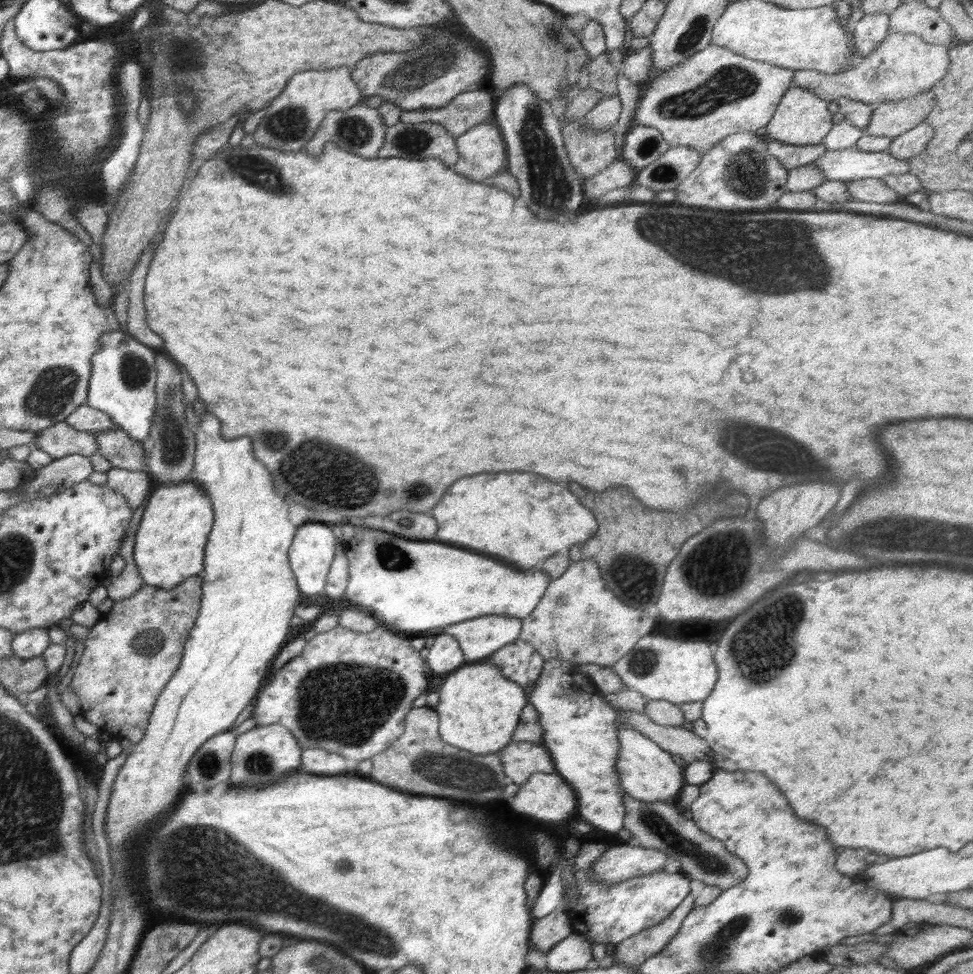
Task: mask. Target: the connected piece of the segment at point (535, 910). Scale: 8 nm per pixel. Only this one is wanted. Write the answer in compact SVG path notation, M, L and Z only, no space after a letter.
M558 869L551 870L544 875L544 878L540 894L530 909L534 920L544 918L547 914L560 908L559 904L563 900L563 892L565 892L565 885Z

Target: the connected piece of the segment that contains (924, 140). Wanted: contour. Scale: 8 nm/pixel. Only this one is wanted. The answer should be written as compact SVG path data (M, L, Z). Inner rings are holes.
M917 124L914 128L907 130L904 134L893 139L892 144L886 150L892 158L908 160L918 156L924 151L930 139L933 137L935 128L930 124Z

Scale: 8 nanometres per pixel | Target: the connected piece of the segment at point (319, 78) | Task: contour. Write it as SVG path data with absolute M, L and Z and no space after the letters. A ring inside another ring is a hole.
M346 66L332 68L332 70L306 70L306 72L294 74L284 87L284 90L276 98L273 98L273 101L269 104L268 112L253 133L254 142L266 148L300 151L314 136L326 113L331 110L348 110L362 100L364 100L364 96L352 80L350 68Z

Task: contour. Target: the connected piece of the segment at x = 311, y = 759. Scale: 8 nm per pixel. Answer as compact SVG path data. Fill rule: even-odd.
M306 748L301 754L302 768L300 772L332 776L332 774L346 774L345 758L341 754L331 753L318 748Z

